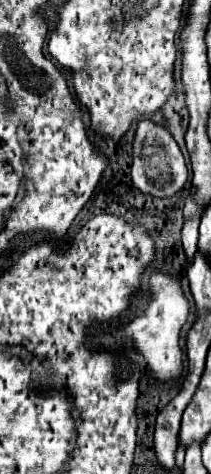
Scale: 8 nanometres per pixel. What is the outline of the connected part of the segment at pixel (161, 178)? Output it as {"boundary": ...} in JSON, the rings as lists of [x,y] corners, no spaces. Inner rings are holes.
{"boundary":[[[152,119],[138,121],[136,135],[132,141],[132,183],[140,191],[150,193],[154,197],[170,197],[184,187],[186,179],[188,179],[186,163],[170,131],[164,125],[154,123]]]}

